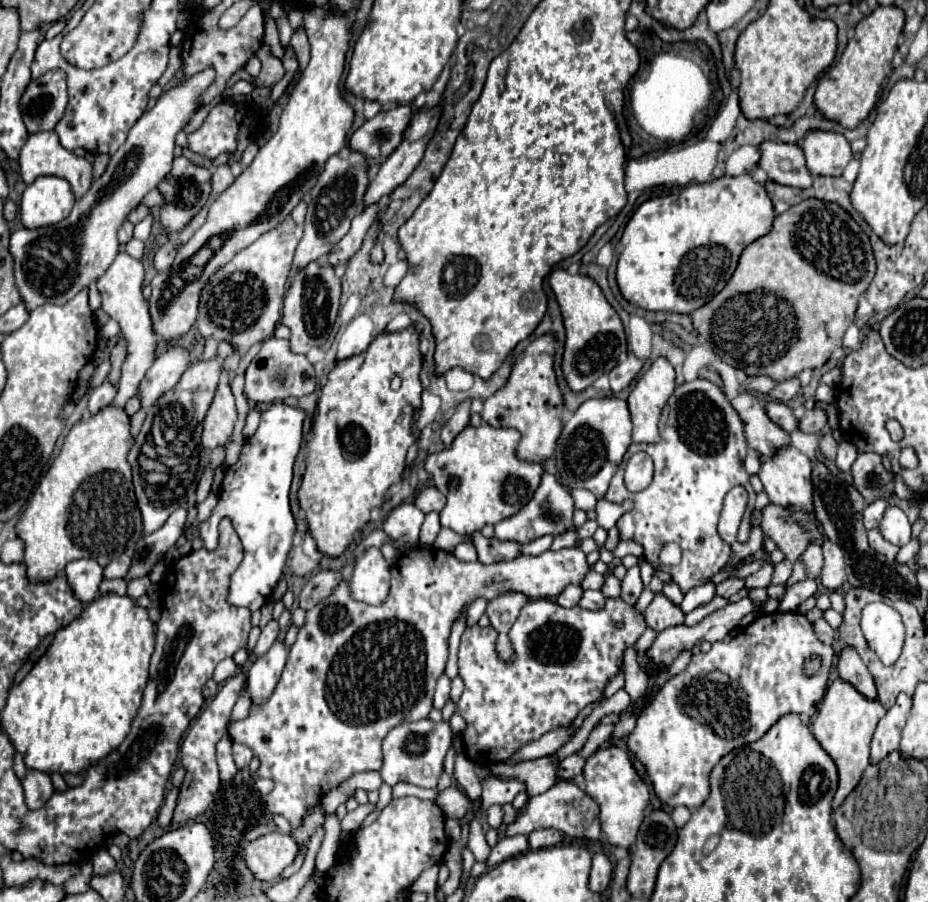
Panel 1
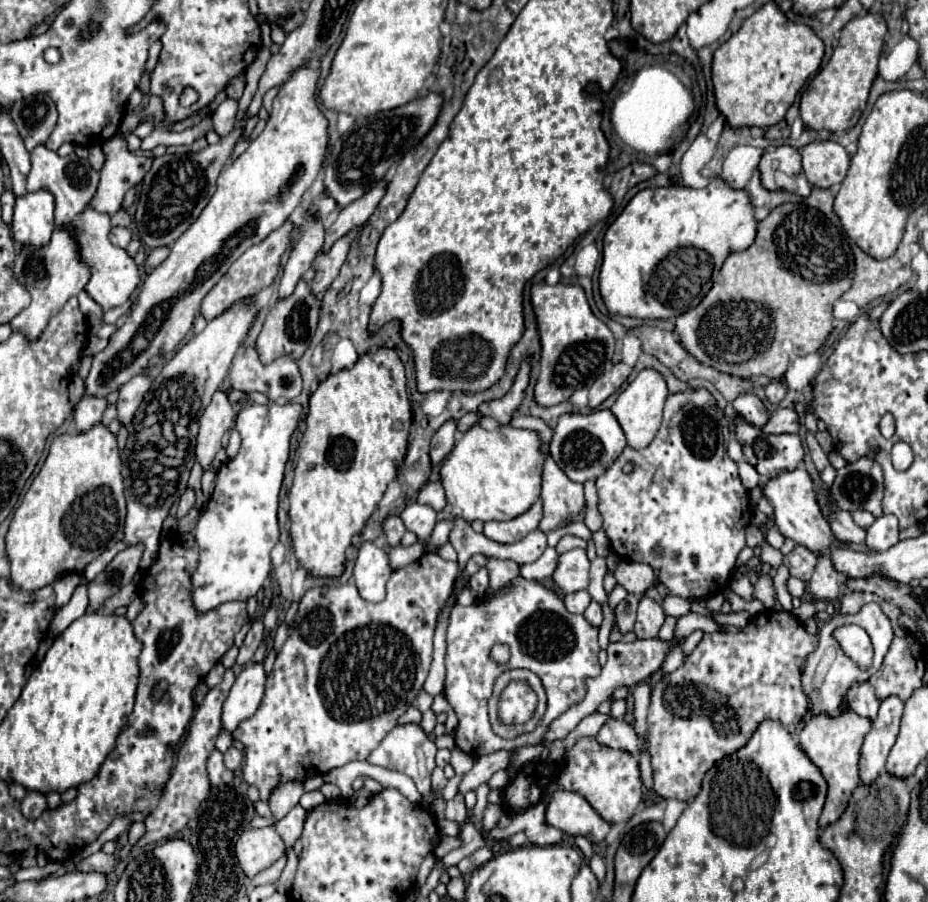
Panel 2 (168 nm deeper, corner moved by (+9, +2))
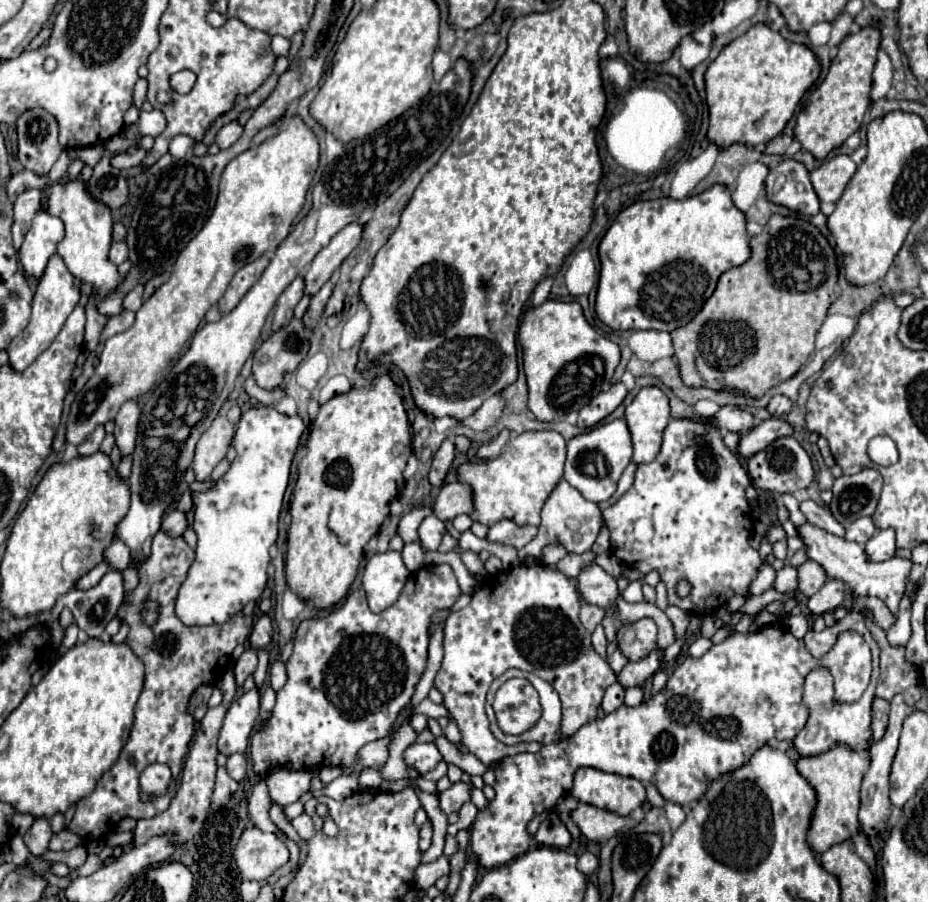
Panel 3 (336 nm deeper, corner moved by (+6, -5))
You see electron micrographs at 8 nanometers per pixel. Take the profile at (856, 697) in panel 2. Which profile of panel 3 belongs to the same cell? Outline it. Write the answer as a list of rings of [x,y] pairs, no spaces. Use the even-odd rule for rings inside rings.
[[[876,698],[872,704],[872,732],[874,732],[874,740],[880,740],[886,732],[888,726],[888,712],[890,712],[890,704],[882,698]]]

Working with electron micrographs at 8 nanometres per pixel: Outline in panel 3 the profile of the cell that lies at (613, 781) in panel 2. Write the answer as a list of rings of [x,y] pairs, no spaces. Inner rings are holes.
[[[578,768],[574,774],[572,796],[578,802],[628,816],[646,800],[646,790],[644,784],[634,778],[608,774],[596,768]]]

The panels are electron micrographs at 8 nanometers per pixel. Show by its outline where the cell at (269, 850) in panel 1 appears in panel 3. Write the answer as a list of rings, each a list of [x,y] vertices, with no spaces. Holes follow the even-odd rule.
[[[252,826],[246,828],[236,844],[234,862],[244,880],[266,880],[274,870],[288,862],[290,854],[276,834],[262,832]]]

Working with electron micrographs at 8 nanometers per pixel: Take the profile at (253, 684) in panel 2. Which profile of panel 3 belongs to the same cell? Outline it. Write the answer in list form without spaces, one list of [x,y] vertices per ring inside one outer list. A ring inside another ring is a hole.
[[[252,688],[244,692],[226,712],[224,726],[218,738],[218,752],[224,756],[246,752],[250,744],[250,734],[256,730],[260,708],[260,692]]]

